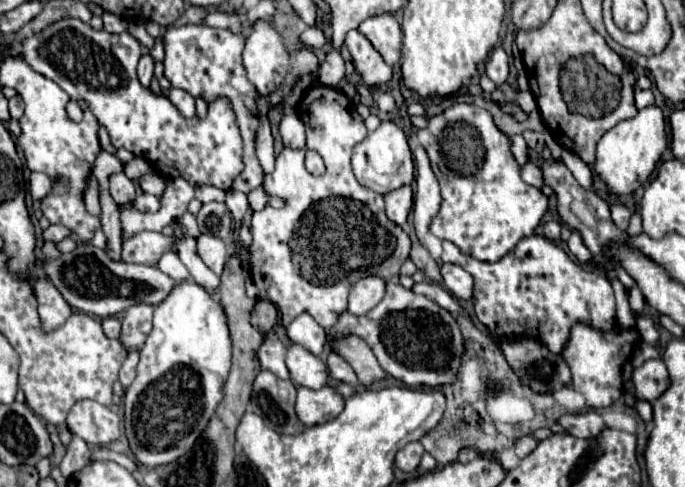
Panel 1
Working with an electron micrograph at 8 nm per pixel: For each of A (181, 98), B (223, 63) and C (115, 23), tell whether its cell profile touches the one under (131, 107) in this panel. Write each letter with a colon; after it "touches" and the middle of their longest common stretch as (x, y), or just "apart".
A: touches (177, 107)
B: touches (239, 131)
C: touches (113, 32)

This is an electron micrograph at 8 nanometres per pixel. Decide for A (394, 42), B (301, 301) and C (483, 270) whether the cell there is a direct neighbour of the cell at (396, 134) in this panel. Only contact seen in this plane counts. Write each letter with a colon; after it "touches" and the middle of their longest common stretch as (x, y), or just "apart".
A: apart
B: touches (353, 170)
C: apart

